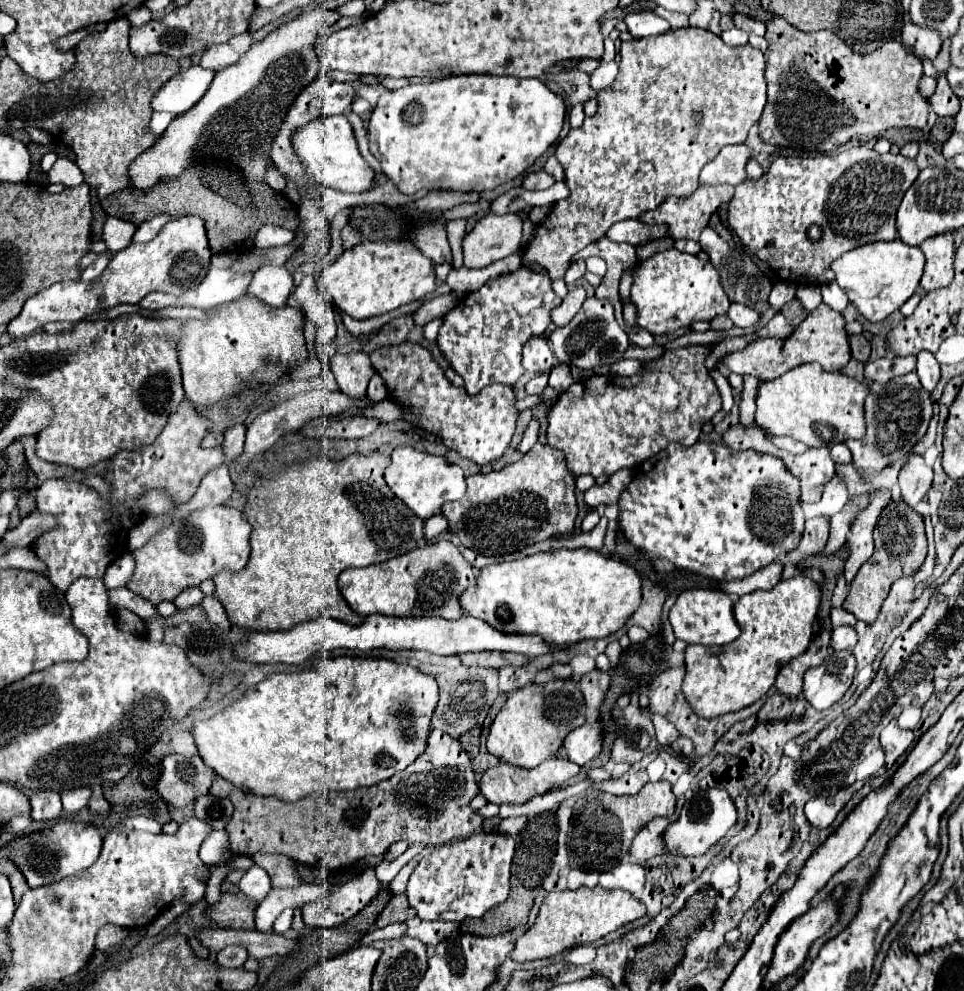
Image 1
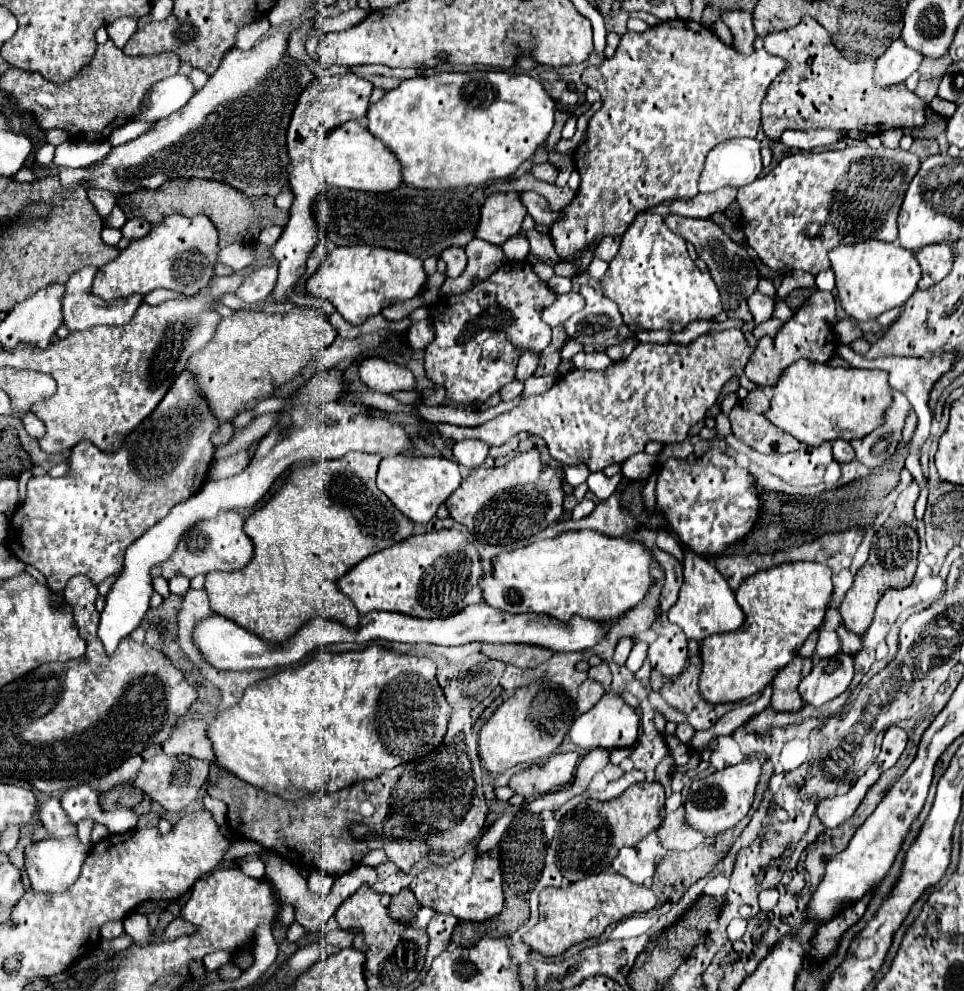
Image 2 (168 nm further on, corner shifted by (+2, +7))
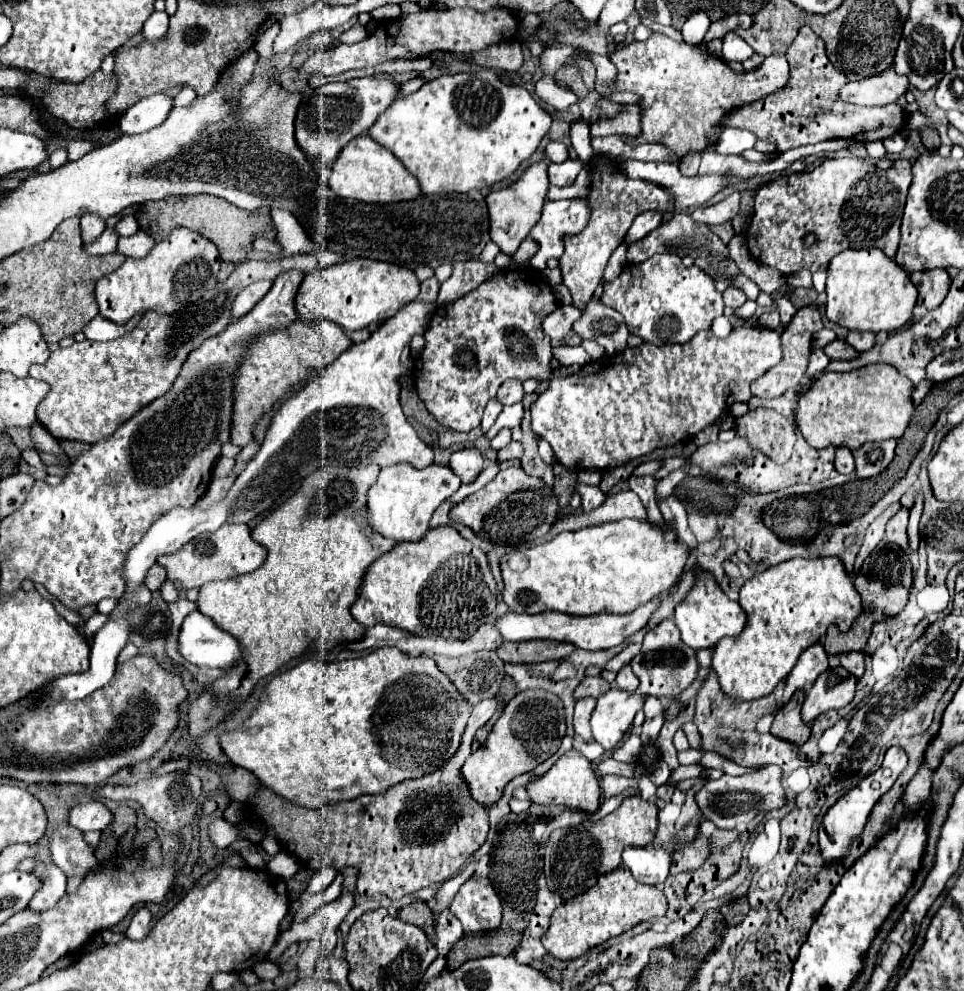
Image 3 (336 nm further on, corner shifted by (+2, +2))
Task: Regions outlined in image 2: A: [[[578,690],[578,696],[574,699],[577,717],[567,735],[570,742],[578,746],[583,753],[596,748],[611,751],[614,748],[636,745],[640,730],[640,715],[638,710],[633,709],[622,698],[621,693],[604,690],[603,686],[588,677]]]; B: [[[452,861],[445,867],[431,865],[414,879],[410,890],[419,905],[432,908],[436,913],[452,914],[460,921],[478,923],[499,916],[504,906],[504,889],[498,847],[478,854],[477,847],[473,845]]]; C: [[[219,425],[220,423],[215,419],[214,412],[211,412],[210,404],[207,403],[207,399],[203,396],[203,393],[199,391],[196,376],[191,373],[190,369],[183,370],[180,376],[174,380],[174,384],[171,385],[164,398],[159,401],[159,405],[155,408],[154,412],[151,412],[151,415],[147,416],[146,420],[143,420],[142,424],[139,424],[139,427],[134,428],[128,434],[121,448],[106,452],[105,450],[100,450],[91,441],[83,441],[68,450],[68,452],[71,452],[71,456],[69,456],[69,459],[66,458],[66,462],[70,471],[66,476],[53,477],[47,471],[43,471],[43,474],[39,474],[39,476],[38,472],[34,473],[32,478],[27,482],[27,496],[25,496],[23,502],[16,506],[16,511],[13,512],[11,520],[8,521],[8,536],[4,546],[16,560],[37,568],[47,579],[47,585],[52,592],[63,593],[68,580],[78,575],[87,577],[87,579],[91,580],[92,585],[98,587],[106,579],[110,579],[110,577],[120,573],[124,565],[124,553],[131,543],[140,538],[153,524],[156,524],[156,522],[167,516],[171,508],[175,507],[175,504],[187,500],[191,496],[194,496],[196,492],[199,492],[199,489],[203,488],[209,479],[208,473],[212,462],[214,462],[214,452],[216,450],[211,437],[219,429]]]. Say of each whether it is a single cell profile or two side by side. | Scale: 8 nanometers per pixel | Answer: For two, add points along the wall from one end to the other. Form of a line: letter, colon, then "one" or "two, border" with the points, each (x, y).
A: two, border (605, 690), (587, 711), (577, 716)
B: one
C: one

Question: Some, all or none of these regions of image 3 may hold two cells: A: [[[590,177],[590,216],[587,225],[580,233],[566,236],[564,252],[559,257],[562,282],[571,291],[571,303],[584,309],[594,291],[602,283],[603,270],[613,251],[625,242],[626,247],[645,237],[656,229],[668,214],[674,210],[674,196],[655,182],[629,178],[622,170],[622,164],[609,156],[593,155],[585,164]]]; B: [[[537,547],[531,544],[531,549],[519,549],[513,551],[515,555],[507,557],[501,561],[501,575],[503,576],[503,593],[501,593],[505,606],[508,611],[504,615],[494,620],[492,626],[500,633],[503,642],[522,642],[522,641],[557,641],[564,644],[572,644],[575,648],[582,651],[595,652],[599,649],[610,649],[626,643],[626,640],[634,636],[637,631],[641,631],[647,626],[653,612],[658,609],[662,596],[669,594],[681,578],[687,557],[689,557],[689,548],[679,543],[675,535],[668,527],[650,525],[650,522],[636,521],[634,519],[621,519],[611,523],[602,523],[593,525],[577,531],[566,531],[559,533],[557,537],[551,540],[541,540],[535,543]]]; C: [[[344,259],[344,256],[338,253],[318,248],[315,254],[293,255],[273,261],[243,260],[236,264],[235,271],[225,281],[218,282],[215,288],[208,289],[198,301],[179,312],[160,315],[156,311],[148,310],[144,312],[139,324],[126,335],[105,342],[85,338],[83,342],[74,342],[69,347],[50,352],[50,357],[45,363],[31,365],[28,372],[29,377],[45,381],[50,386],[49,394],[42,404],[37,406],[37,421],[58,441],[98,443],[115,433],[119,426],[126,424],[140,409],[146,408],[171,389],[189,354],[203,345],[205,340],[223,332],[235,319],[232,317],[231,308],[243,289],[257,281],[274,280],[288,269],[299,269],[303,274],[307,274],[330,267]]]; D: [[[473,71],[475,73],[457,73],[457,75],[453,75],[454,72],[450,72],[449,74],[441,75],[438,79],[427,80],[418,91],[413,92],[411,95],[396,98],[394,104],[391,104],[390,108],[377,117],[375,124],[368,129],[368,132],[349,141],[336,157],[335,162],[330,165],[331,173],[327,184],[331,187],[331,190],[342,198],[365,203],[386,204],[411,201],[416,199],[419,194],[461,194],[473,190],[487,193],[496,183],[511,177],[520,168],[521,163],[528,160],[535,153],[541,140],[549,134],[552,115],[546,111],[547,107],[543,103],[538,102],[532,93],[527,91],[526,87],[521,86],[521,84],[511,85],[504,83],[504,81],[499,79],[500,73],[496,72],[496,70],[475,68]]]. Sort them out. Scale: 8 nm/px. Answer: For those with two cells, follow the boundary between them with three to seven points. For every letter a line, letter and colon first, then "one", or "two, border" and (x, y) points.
A: two, border (667, 214), (650, 210), (641, 212), (630, 224), (623, 238), (624, 241)
B: two, border (660, 598), (656, 596), (623, 613), (571, 615), (544, 611), (530, 614), (508, 610)
C: one
D: two, border (367, 132), (372, 140), (386, 148), (415, 177), (422, 193)

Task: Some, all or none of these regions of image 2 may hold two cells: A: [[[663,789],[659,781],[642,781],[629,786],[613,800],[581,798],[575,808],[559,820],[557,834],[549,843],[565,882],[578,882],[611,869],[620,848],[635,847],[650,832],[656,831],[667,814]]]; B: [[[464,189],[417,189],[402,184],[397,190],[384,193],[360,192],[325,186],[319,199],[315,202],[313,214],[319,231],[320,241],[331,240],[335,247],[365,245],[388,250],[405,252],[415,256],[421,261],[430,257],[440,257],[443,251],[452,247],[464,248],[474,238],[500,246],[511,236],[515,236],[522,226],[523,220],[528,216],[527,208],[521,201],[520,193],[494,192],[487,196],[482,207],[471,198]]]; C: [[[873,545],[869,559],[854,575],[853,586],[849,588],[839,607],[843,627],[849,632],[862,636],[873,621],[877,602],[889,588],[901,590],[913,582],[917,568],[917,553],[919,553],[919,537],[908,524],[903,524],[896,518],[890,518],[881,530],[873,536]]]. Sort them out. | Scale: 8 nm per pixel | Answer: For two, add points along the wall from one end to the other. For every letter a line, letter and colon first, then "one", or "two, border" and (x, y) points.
A: one
B: two, border (481, 207), (475, 231), (476, 237)
C: one

